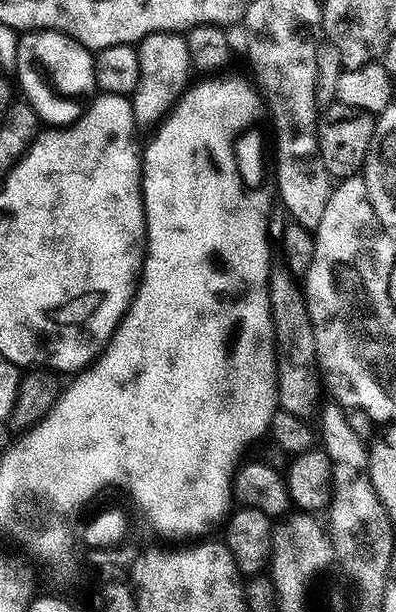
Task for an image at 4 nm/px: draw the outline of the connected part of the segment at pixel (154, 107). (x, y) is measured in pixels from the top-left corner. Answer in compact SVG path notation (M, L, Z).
M169 30L149 34L137 43L136 49L140 60L140 80L132 95L134 121L139 127L154 128L169 115L191 85L192 67L188 56L188 44L181 33Z

